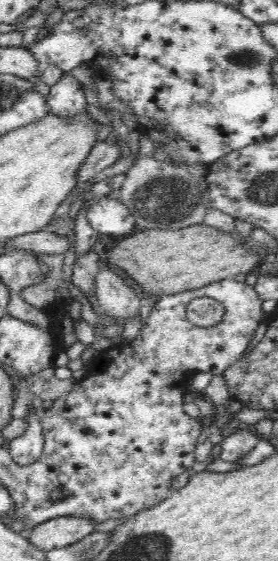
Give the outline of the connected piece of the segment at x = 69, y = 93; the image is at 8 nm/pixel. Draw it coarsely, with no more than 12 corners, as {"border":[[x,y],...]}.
{"border":[[63,76],[50,88],[48,109],[59,117],[85,111],[79,80]]}

